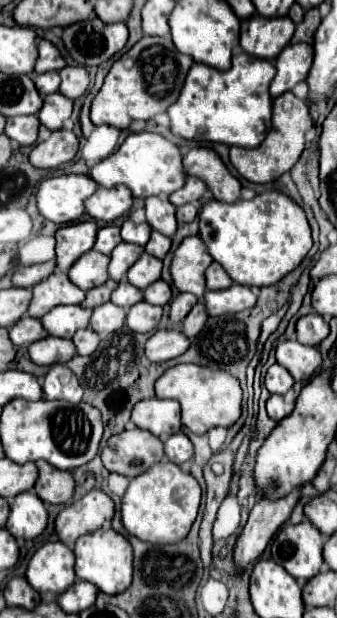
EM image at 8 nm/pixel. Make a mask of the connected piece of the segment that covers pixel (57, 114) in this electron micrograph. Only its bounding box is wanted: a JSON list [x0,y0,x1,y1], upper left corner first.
[38,92,72,130]

